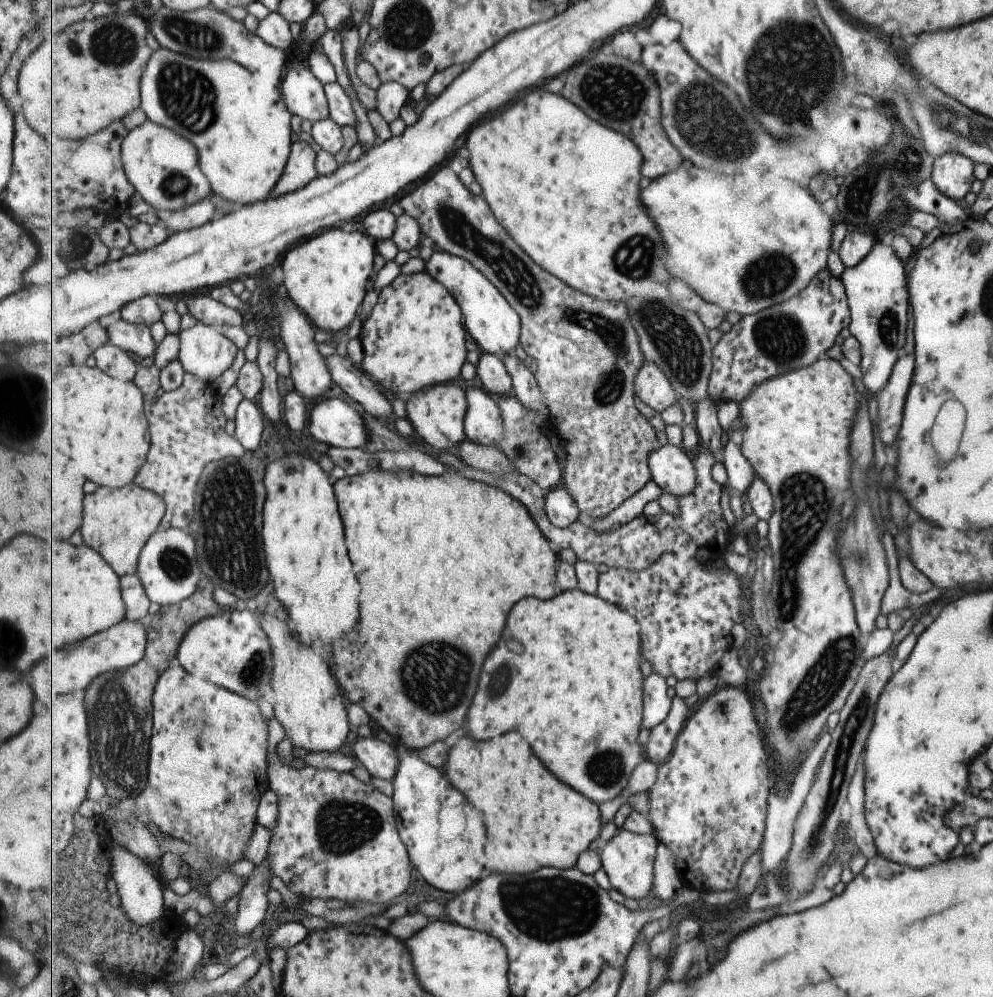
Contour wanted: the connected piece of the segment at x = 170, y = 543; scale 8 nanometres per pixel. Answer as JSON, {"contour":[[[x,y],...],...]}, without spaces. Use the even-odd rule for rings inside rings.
{"contour":[[[159,528],[141,551],[137,574],[149,598],[161,607],[179,604],[191,597],[204,577],[197,556],[195,537],[181,529]]]}

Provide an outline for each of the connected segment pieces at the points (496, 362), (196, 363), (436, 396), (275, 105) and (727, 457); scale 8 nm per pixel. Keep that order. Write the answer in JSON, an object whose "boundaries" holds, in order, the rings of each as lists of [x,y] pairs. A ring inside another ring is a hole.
{"boundaries":[[[[482,352],[476,372],[482,382],[482,388],[491,394],[502,396],[502,394],[509,394],[511,390],[514,390],[512,376],[509,374],[503,358],[499,355]]],[[[197,322],[194,327],[181,331],[178,336],[178,359],[185,367],[186,372],[197,375],[207,382],[213,382],[213,380],[221,378],[233,366],[233,362],[237,358],[237,350],[239,348],[235,346],[235,342],[231,342],[227,336],[223,336],[214,325]]],[[[451,384],[433,385],[407,397],[404,403],[406,418],[411,422],[413,429],[433,448],[449,450],[453,444],[464,441],[466,435],[464,418],[468,412],[466,390]]],[[[159,47],[154,51],[140,82],[142,110],[147,120],[169,127],[188,138],[200,151],[200,167],[212,183],[216,199],[248,205],[270,198],[288,165],[293,130],[292,111],[285,102],[277,76],[255,74],[233,59],[200,59]]],[[[728,441],[724,446],[723,463],[728,470],[728,487],[744,498],[755,474],[754,466],[743,454],[742,448]]]]}

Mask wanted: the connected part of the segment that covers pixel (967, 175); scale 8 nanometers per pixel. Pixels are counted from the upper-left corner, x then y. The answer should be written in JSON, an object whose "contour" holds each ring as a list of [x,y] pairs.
{"contour":[[[957,152],[941,153],[933,159],[929,180],[950,199],[961,200],[974,180],[974,162]]]}

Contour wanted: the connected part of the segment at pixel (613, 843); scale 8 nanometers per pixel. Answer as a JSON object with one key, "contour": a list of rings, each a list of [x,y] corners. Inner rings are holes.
{"contour":[[[621,831],[607,844],[601,845],[602,866],[611,886],[627,899],[643,900],[643,898],[647,898],[654,889],[658,846],[659,840],[655,835],[638,835],[629,831]]]}

